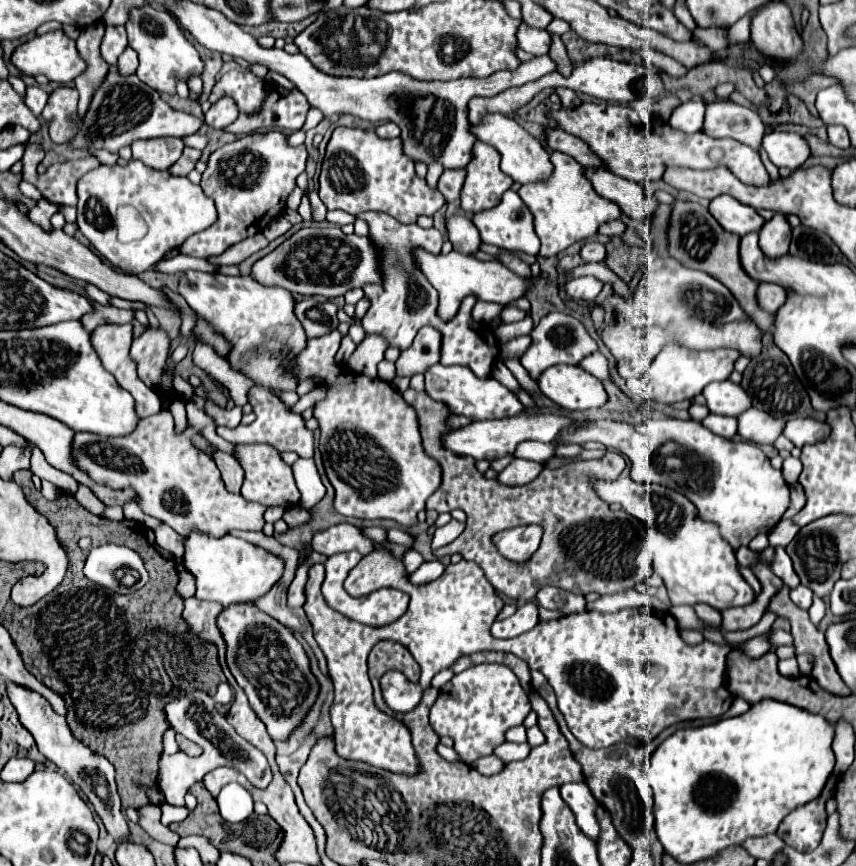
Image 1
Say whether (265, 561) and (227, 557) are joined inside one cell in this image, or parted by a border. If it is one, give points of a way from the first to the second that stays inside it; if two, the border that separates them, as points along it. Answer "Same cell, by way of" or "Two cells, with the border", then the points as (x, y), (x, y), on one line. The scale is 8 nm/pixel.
Same cell, by way of (233, 566)

